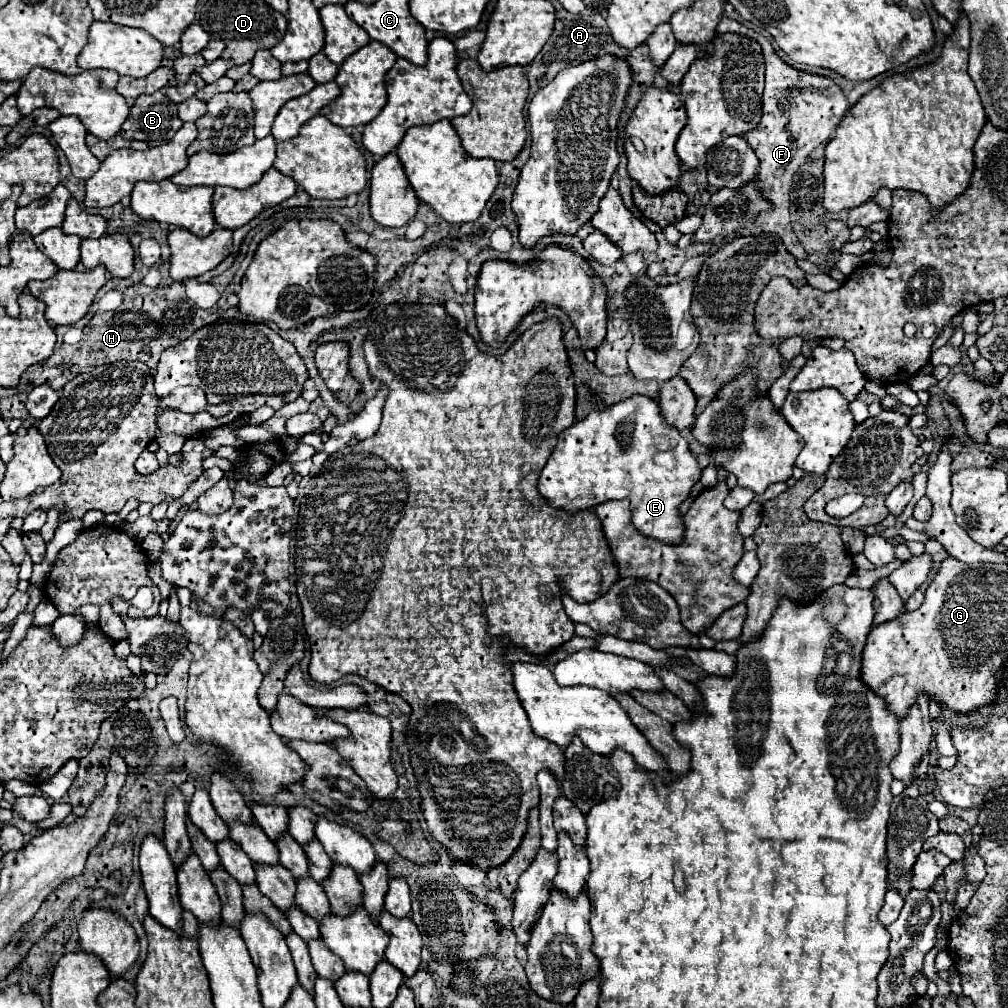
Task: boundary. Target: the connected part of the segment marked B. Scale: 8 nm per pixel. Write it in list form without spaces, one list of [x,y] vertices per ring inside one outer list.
[[[162,91],[152,95],[140,95],[124,121],[120,135],[124,139],[140,139],[150,147],[156,147],[174,137],[182,127],[178,117],[178,105],[172,103]]]

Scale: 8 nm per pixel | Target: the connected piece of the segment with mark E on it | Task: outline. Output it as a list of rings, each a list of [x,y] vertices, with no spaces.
[[[634,395],[604,411],[592,411],[574,427],[564,429],[540,471],[538,491],[552,507],[570,513],[592,509],[610,499],[628,499],[636,529],[664,543],[680,543],[684,525],[678,507],[700,479],[700,473],[688,441],[664,421],[660,405],[646,395]]]

